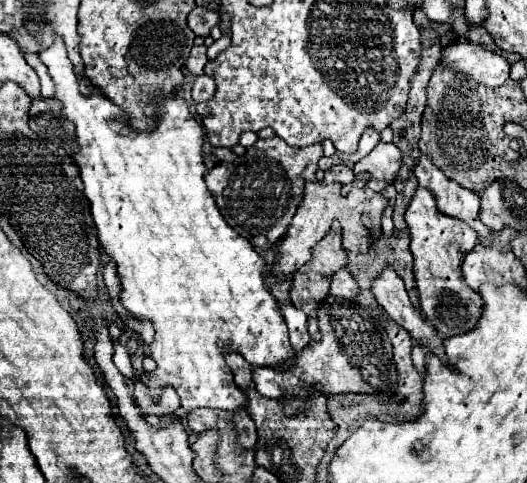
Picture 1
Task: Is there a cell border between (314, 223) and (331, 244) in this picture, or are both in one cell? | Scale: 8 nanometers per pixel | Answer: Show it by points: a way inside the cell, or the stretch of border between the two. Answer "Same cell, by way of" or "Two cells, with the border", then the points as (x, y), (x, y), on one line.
Two cells, with the border (309, 261), (311, 260), (313, 248), (319, 243), (319, 240), (322, 240), (330, 232), (334, 221), (340, 222), (342, 228), (342, 247), (350, 255)

